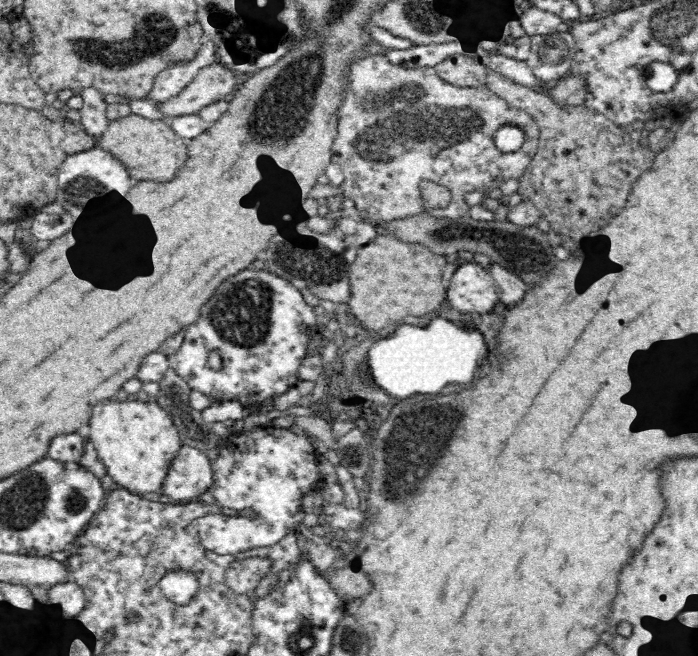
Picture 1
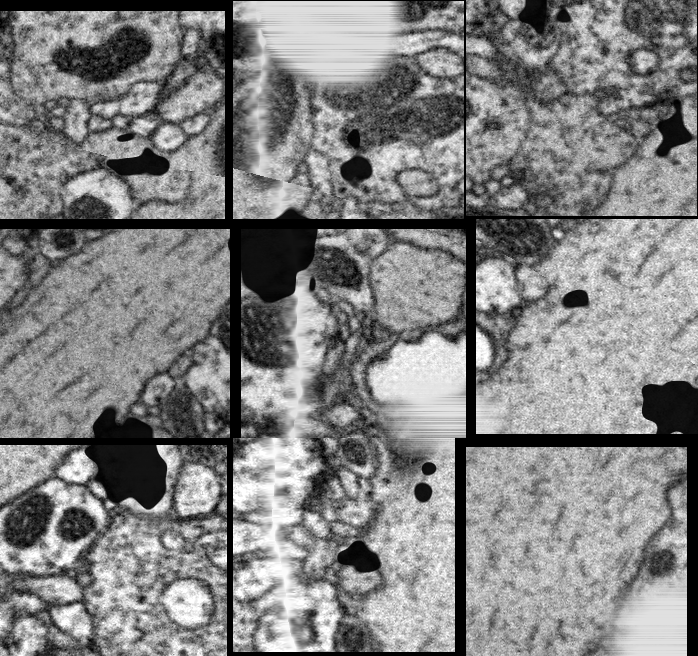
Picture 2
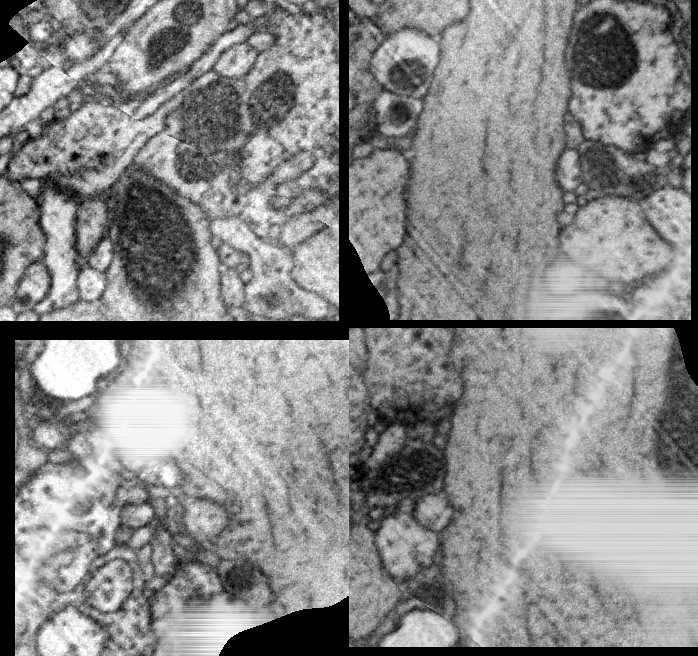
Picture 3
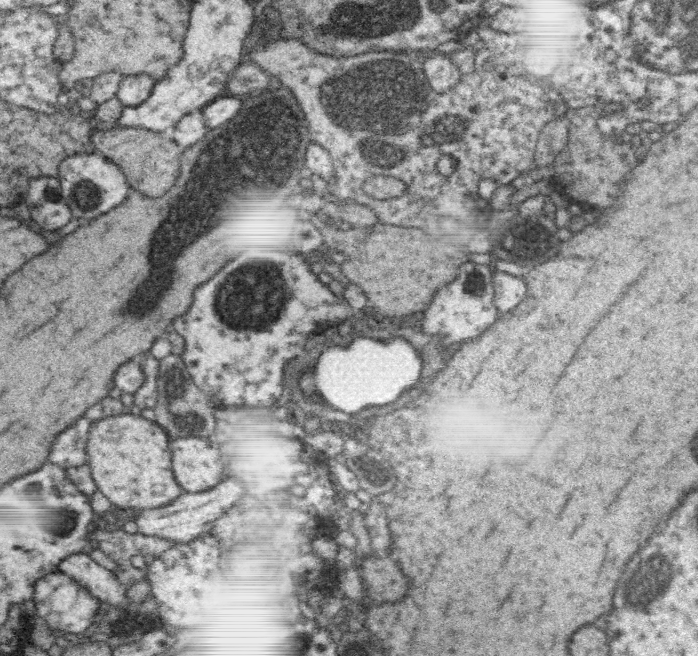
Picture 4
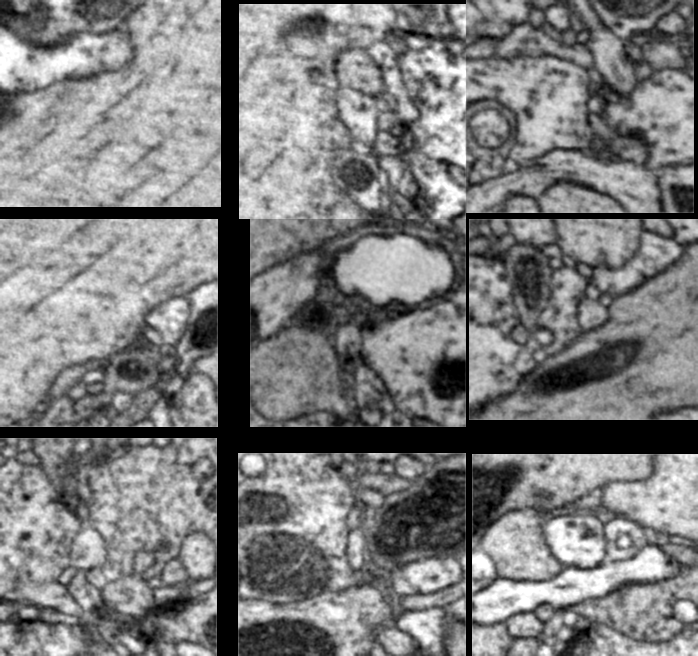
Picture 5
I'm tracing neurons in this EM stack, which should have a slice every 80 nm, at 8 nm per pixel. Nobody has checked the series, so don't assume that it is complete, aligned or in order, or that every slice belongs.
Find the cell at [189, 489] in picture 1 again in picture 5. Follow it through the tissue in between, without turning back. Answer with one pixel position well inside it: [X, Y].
[529, 223]

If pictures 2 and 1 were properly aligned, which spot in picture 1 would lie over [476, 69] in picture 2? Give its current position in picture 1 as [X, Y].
[490, 83]

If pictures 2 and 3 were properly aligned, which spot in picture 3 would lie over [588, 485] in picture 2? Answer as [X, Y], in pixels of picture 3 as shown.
[621, 590]

